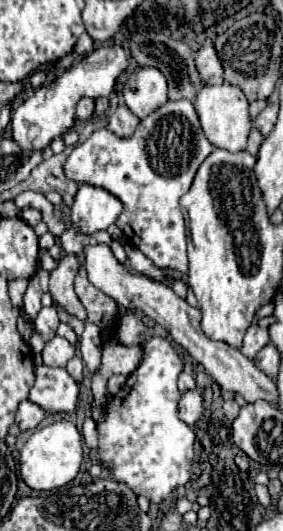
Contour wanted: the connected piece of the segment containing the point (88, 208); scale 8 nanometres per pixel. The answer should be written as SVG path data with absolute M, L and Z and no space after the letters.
M82 185L70 207L70 221L80 235L108 229L122 213L122 203L104 189Z

